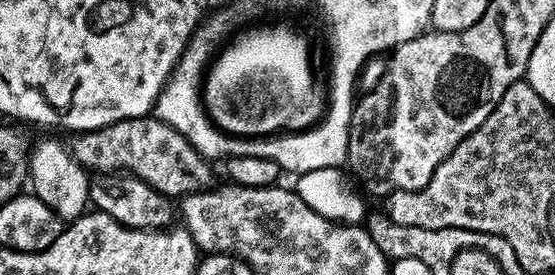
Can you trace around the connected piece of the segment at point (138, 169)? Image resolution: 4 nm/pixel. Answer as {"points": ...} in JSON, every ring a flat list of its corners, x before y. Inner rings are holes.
{"points":[[155,114,126,118,114,122,105,128,95,128,92,132,73,135,70,140,70,151,75,160,92,174,127,174,137,176,154,190,169,198,183,198,195,192,207,192,213,187,213,165,202,154,198,154,195,146,187,140,174,126,162,122]]}

